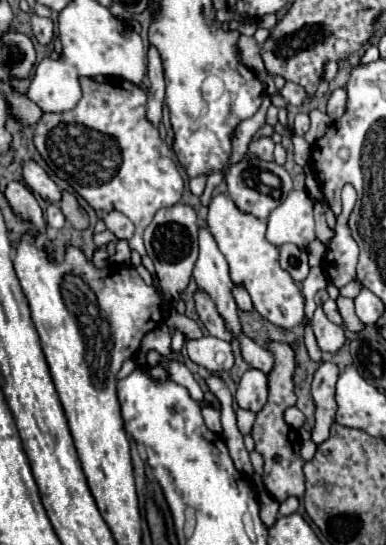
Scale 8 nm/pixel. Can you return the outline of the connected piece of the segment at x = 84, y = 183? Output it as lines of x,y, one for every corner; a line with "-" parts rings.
97,76
97,78
83,78
83,98
81,102
61,114
43,114
41,120
35,126
35,148
47,162
47,166
65,180
81,198
87,200
87,204
97,210
119,210
131,222
135,224
135,234
129,240
131,250
137,250
141,256
145,256
143,246
143,230
153,220
155,212
159,208
169,208
181,202
183,196
183,178
171,160
169,146
161,140
157,128
147,120
147,94
139,86
123,80
123,78
109,78
109,76

